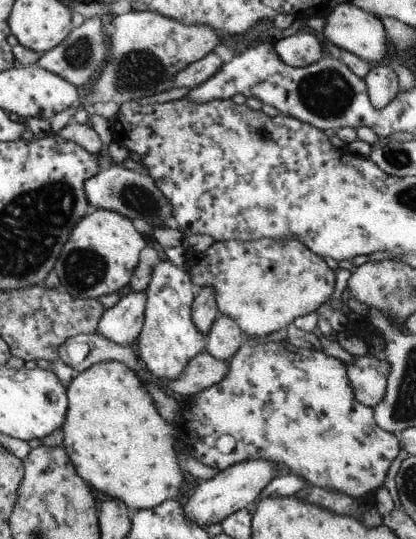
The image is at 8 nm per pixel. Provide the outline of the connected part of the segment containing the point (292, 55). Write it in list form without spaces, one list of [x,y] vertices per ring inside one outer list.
[[[310,29],[293,36],[274,38],[273,45],[279,60],[293,68],[315,64],[326,53],[321,37]]]

